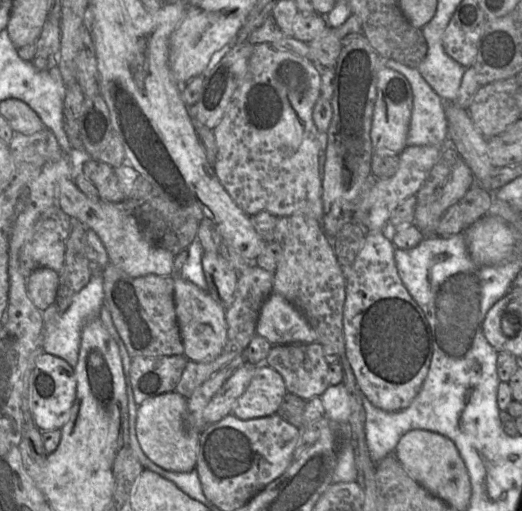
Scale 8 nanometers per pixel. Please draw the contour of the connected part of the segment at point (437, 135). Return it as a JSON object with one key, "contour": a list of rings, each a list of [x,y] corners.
{"contour":[[[384,59],[384,66],[402,74],[410,83],[413,107],[407,146],[450,145],[444,101],[427,83],[416,68],[405,66],[392,59]]]}

